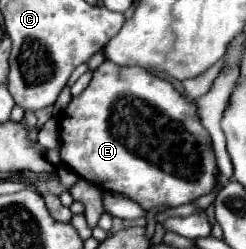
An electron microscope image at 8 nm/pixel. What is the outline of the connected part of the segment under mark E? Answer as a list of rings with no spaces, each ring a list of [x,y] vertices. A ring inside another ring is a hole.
[[[104,60],[96,70],[94,70],[94,78],[90,80],[90,84],[86,86],[86,90],[72,98],[72,102],[68,104],[68,108],[64,110],[64,116],[60,120],[60,158],[64,164],[68,164],[78,176],[82,176],[84,180],[96,184],[98,188],[106,190],[106,192],[116,192],[116,194],[122,194],[134,202],[138,202],[144,210],[152,210],[156,206],[162,206],[162,204],[168,204],[168,206],[180,206],[180,204],[190,204],[192,200],[212,192],[214,188],[214,182],[216,182],[216,176],[218,176],[218,168],[214,164],[214,152],[212,152],[212,144],[210,144],[210,136],[208,132],[202,128],[200,124],[200,118],[198,118],[198,112],[194,108],[194,104],[190,104],[170,82],[162,80],[162,78],[156,78],[152,76],[150,72],[146,72],[144,68],[140,66],[118,66],[110,60]]]

